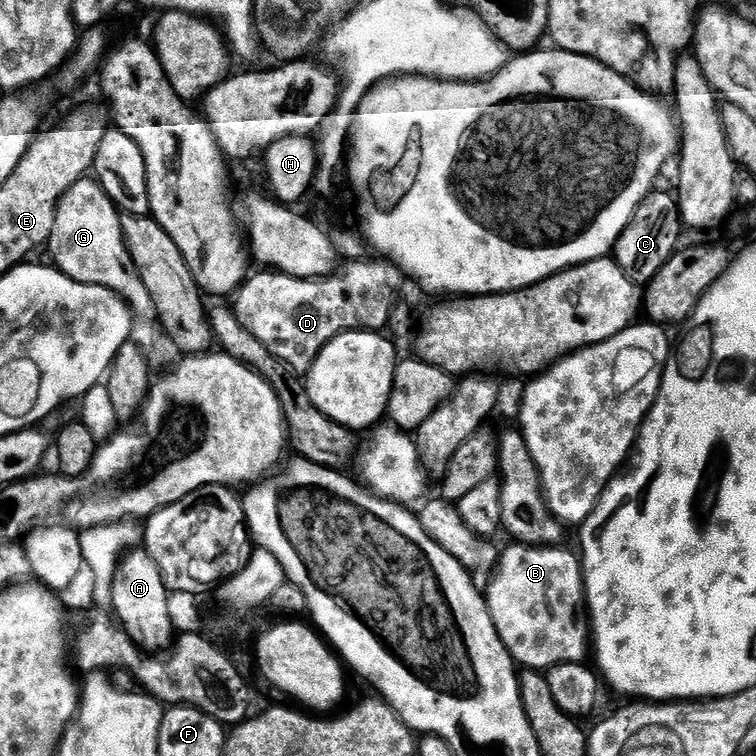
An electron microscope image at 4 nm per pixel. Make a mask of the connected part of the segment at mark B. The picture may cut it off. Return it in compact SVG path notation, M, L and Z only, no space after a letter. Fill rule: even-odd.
M519 542L509 543L509 548L499 553L498 567L491 573L492 585L486 588L486 599L488 601L488 609L490 610L490 618L494 618L494 626L498 630L498 634L502 638L502 642L506 646L508 653L512 655L517 665L537 670L549 670L558 666L560 663L581 663L585 659L583 657L590 652L590 621L586 611L586 597L584 594L584 565L581 557L575 551L567 552L564 546L541 546L538 544L522 544Z

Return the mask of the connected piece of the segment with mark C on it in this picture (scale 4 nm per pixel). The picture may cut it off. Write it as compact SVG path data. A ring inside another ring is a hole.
M654 190L638 206L634 218L622 230L614 249L616 265L637 284L647 285L655 278L658 270L666 266L666 262L681 247L680 231L685 231L686 225L680 216L680 202L675 195Z

